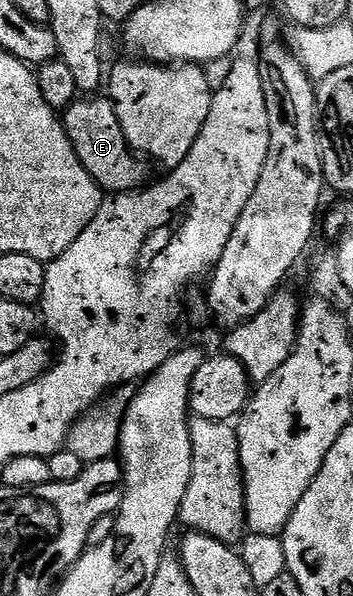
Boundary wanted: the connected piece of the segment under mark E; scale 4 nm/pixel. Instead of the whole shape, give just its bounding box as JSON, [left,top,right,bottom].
[61,96,148,195]

